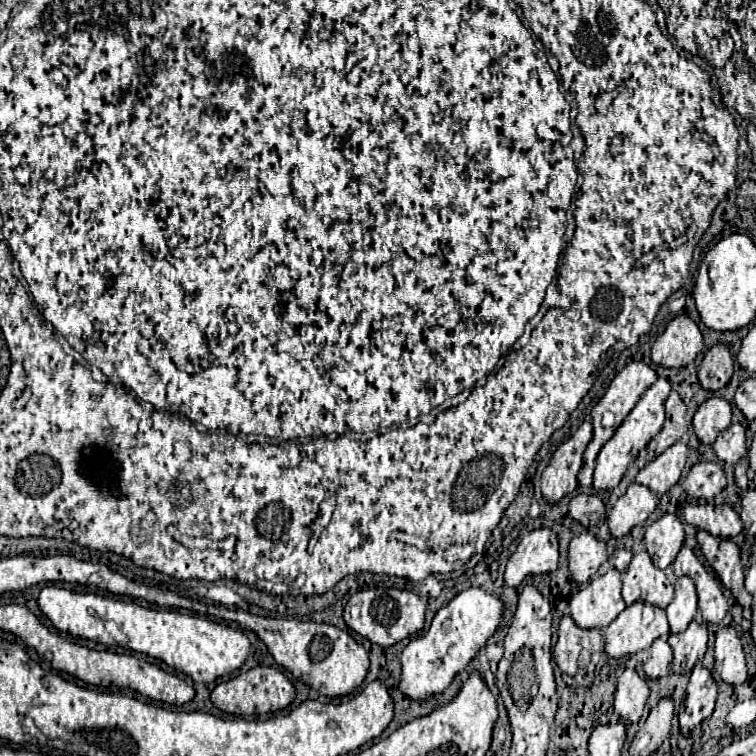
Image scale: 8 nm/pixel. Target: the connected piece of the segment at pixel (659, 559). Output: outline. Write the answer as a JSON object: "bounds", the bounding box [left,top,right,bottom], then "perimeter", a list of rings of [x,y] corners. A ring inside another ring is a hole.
{"bounds":[643,513,685,569],"perimeter":[[[667,513],[659,521],[647,527],[643,541],[645,541],[647,553],[651,555],[651,561],[659,569],[665,569],[675,561],[677,553],[683,547],[683,541],[685,541],[683,523],[679,521],[677,515]]]}

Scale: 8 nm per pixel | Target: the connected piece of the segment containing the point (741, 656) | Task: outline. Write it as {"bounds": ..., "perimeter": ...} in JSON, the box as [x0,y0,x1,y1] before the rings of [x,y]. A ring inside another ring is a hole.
{"bounds":[715,625,749,685],"perimeter":[[[733,625],[717,631],[715,669],[719,671],[721,679],[731,685],[741,685],[749,677],[745,667],[745,651],[741,645],[739,633]]]}

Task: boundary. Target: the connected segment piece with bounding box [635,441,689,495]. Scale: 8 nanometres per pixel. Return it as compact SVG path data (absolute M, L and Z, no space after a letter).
M677 441L677 443L673 443L673 447L669 447L669 451L663 451L659 457L655 457L651 463L647 463L637 473L635 481L649 487L657 495L663 495L679 481L687 455L689 455L687 443Z

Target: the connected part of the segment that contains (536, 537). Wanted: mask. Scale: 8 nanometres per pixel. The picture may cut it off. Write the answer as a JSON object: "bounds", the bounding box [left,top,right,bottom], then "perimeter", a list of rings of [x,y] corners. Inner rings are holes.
{"bounds":[505,527,559,587],"perimeter":[[[549,527],[533,529],[521,539],[515,553],[509,557],[505,569],[505,583],[517,587],[523,579],[531,575],[551,573],[557,569],[559,545],[557,535]]]}

